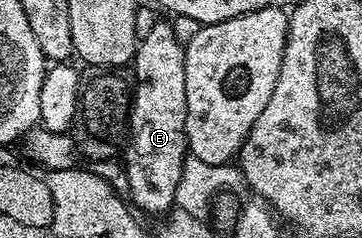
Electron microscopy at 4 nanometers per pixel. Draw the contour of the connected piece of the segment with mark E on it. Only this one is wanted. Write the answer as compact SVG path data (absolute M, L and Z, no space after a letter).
M157 19L150 29L150 35L138 41L134 57L136 80L132 93L132 111L130 113L130 132L128 149L122 155L126 178L130 178L130 200L137 209L141 208L150 215L159 217L175 205L175 191L182 176L183 162L189 155L186 138L186 66L184 65L185 45L175 37L171 23L167 19Z

